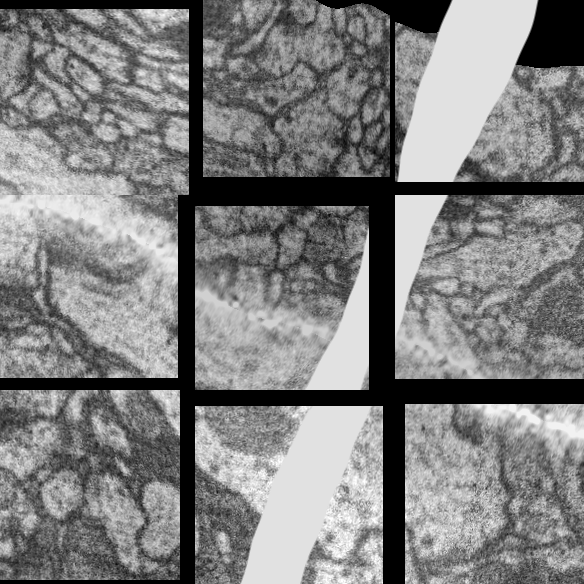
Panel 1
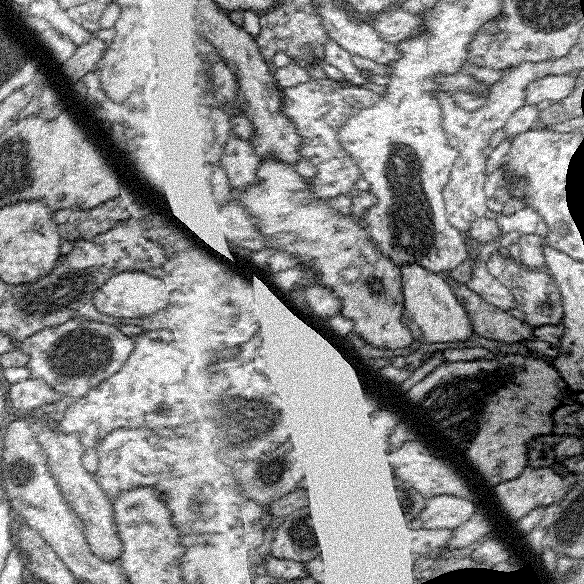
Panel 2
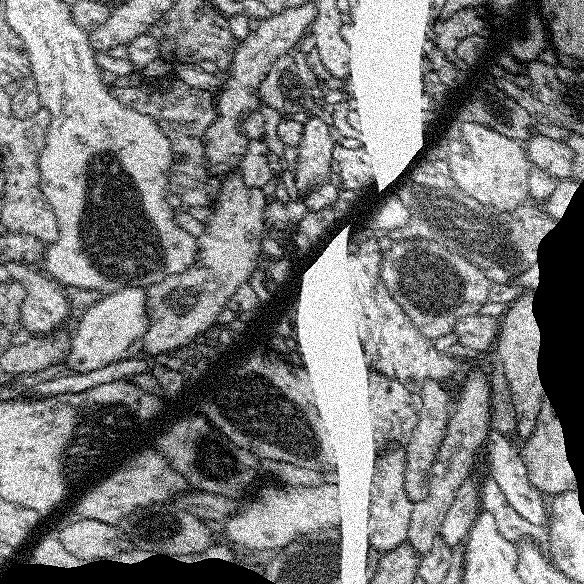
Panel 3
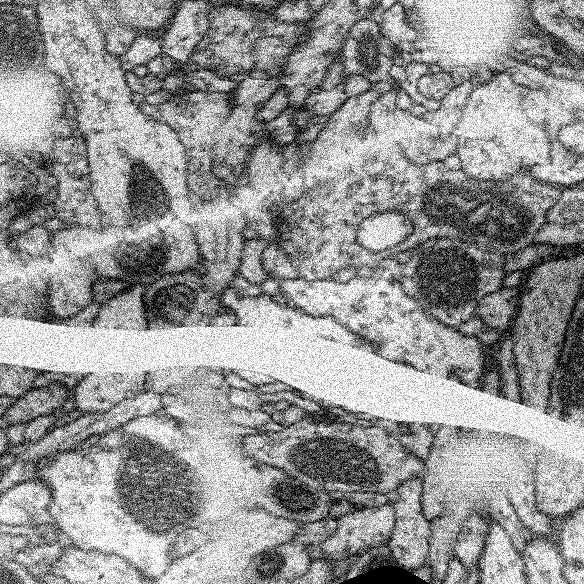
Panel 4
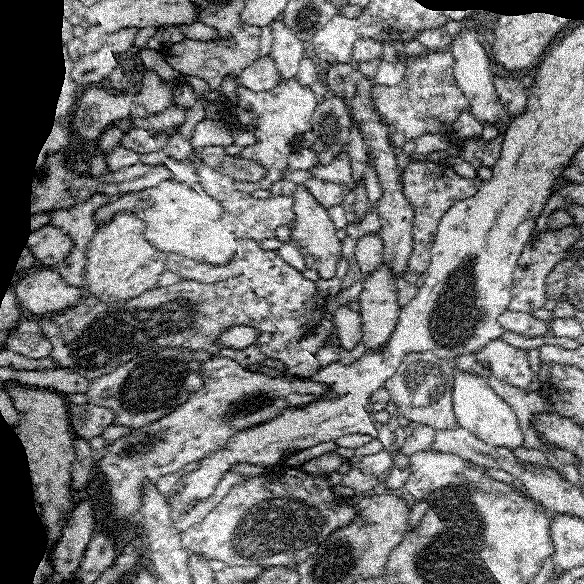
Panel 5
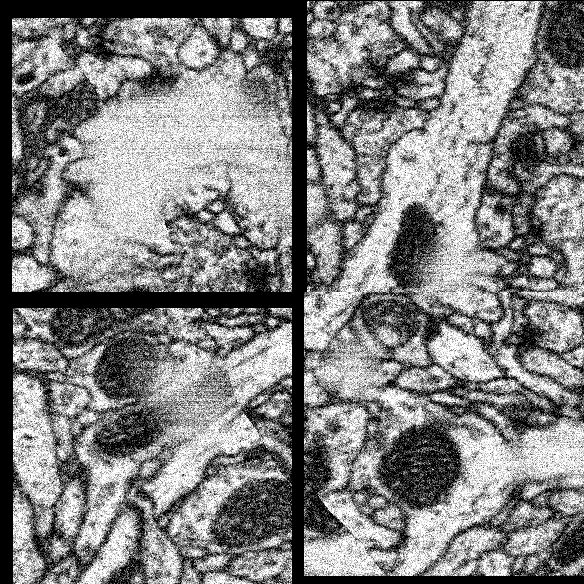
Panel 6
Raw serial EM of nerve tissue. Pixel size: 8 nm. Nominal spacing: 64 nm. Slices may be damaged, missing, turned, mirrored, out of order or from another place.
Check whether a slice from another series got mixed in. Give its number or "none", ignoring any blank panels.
1

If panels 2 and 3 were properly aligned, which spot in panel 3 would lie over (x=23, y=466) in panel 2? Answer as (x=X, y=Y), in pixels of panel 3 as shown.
(x=475, y=403)

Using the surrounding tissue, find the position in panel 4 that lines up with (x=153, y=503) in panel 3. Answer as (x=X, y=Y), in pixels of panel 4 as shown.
(x=261, y=547)

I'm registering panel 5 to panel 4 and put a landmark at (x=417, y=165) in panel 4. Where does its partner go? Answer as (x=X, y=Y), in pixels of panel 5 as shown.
(x=215, y=281)

